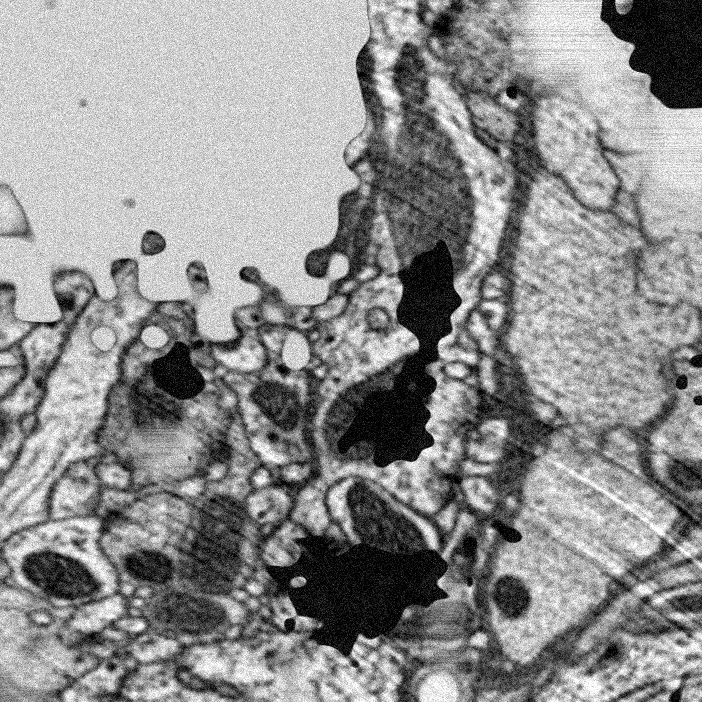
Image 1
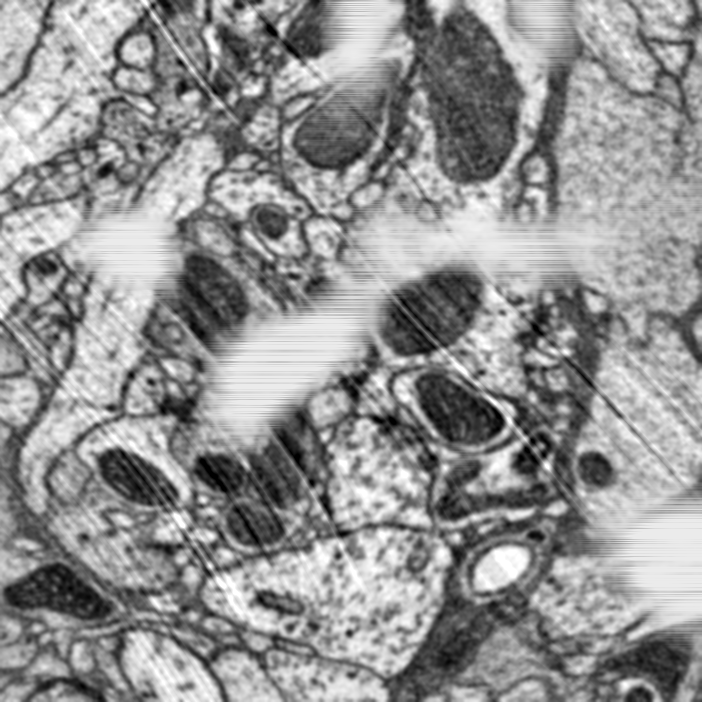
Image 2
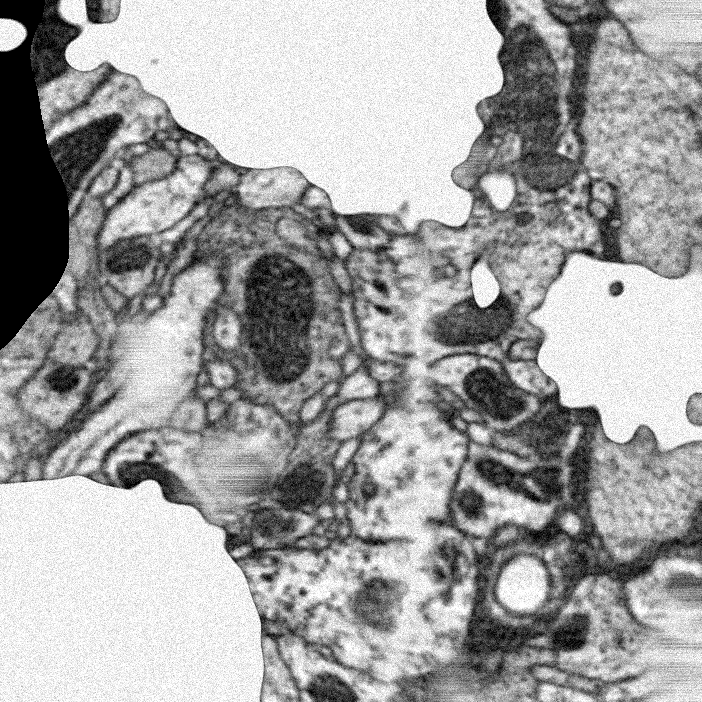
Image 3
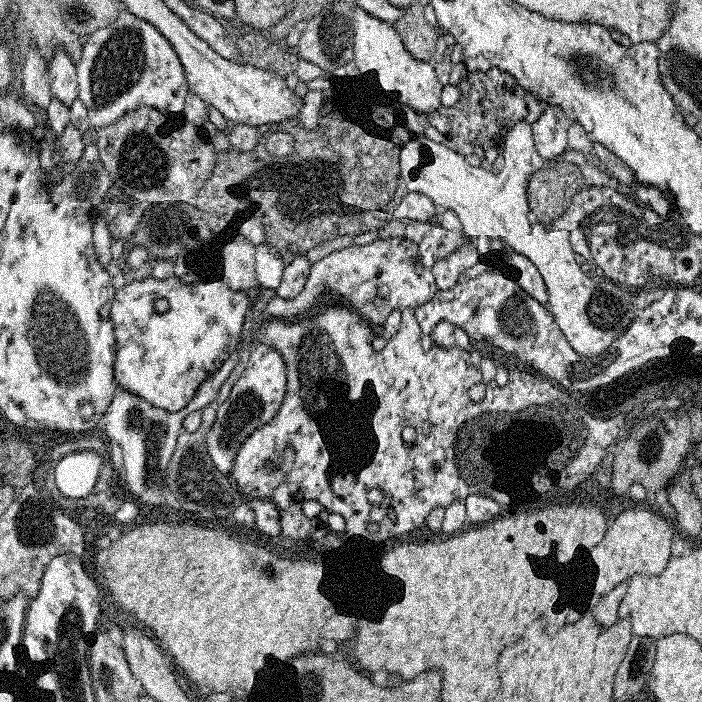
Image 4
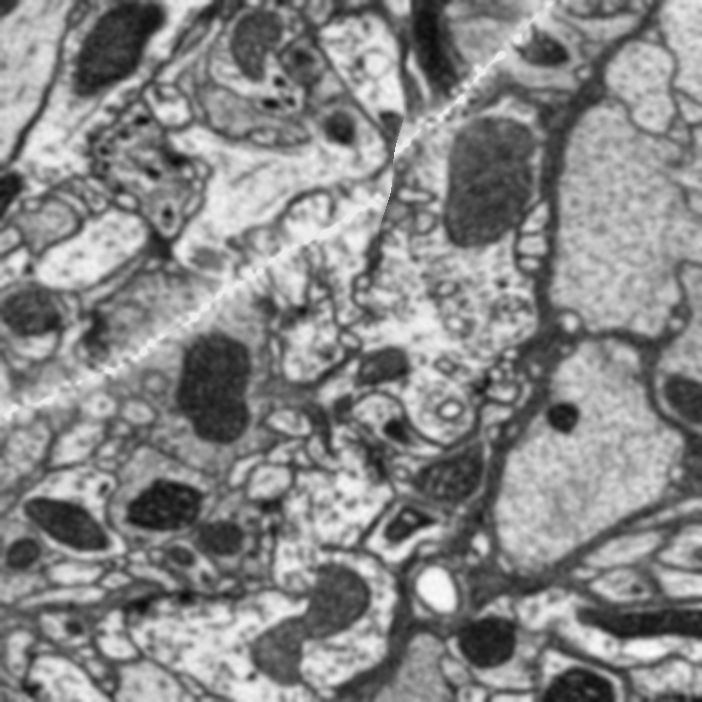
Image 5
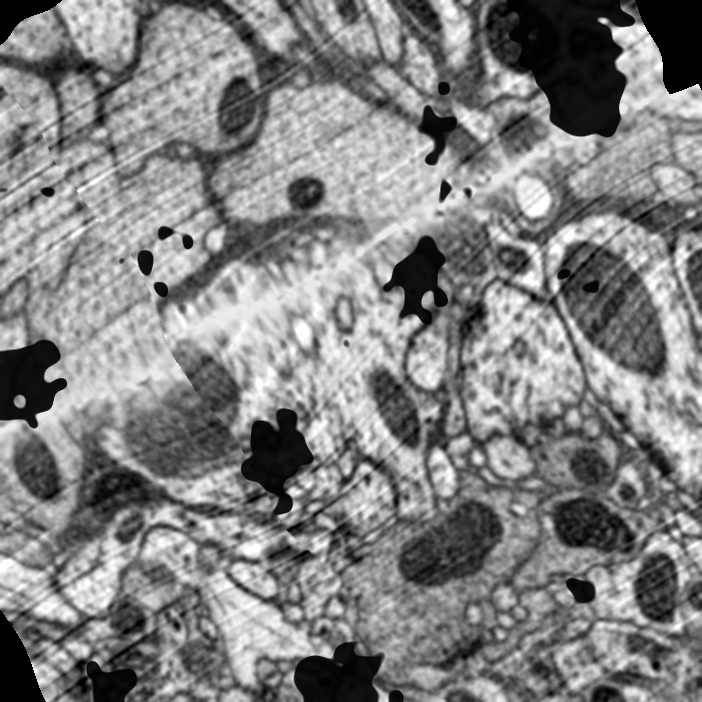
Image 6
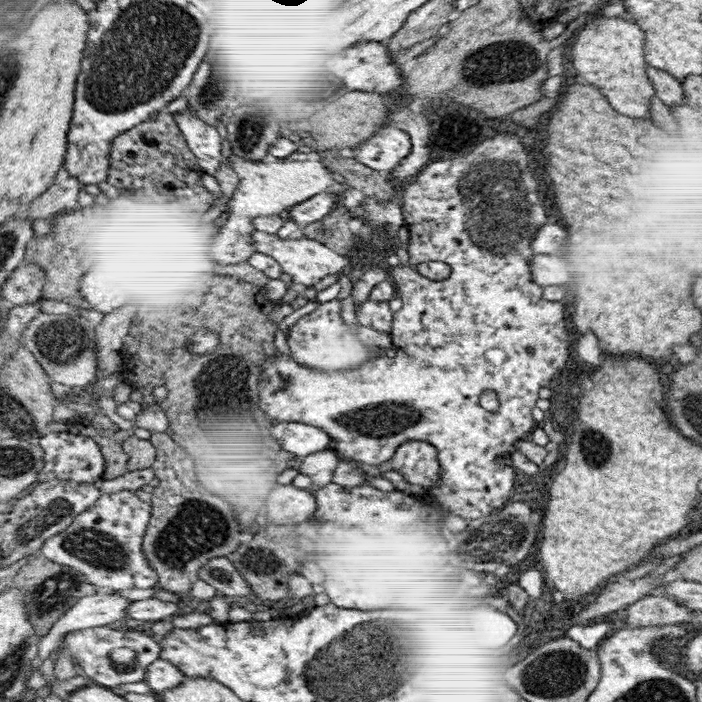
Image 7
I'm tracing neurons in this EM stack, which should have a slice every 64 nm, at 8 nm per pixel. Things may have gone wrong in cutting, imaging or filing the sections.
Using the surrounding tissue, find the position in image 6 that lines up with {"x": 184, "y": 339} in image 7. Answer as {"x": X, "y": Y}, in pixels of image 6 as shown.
{"x": 412, "y": 614}

